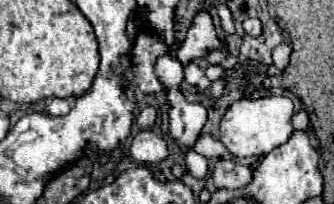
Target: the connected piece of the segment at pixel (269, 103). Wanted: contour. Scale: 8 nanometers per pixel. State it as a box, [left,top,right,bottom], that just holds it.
[220,96,294,158]

